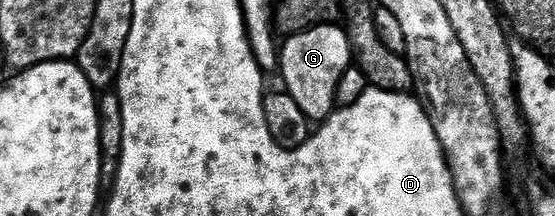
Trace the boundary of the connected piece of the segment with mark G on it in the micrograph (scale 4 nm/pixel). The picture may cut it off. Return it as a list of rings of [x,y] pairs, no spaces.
[[[320,24],[307,31],[292,33],[280,47],[279,75],[285,84],[284,91],[311,122],[322,122],[335,110],[337,83],[353,62],[347,33],[336,26]]]

